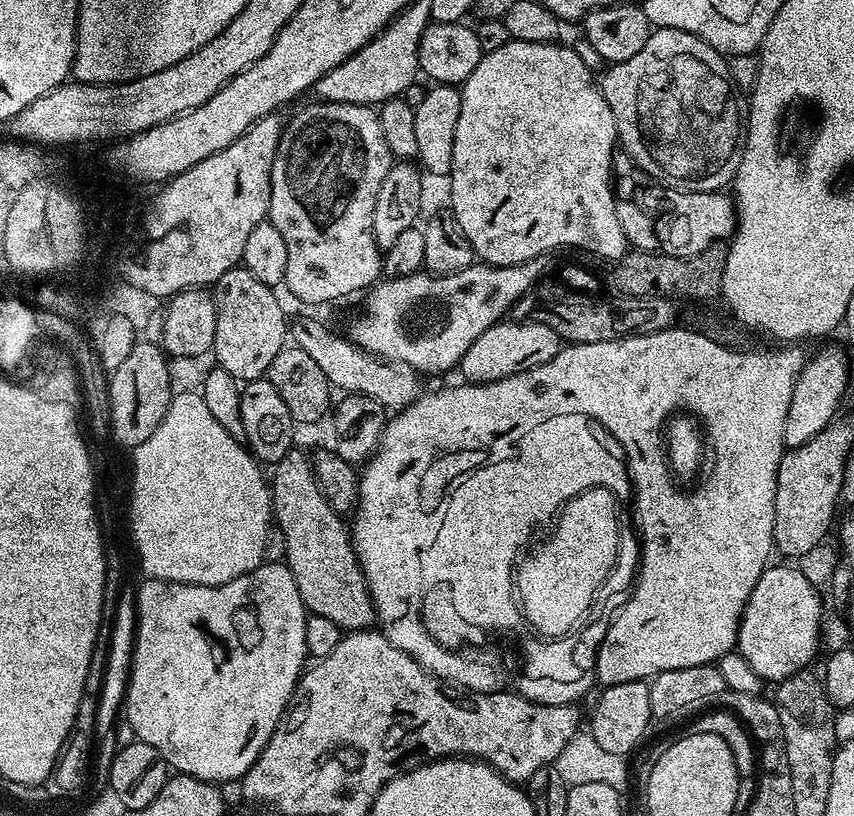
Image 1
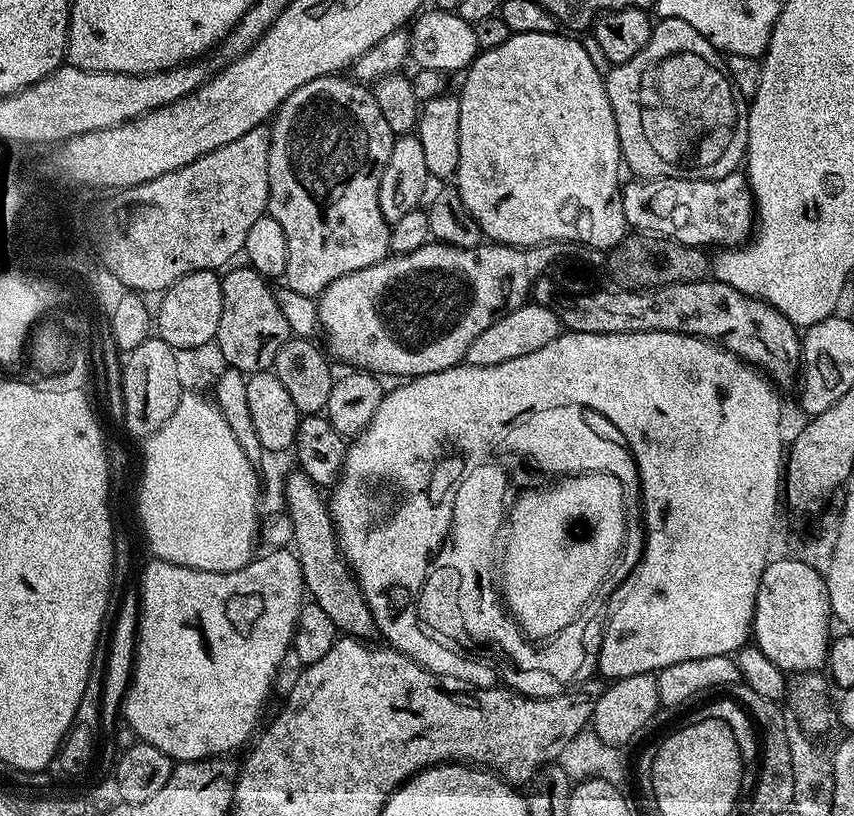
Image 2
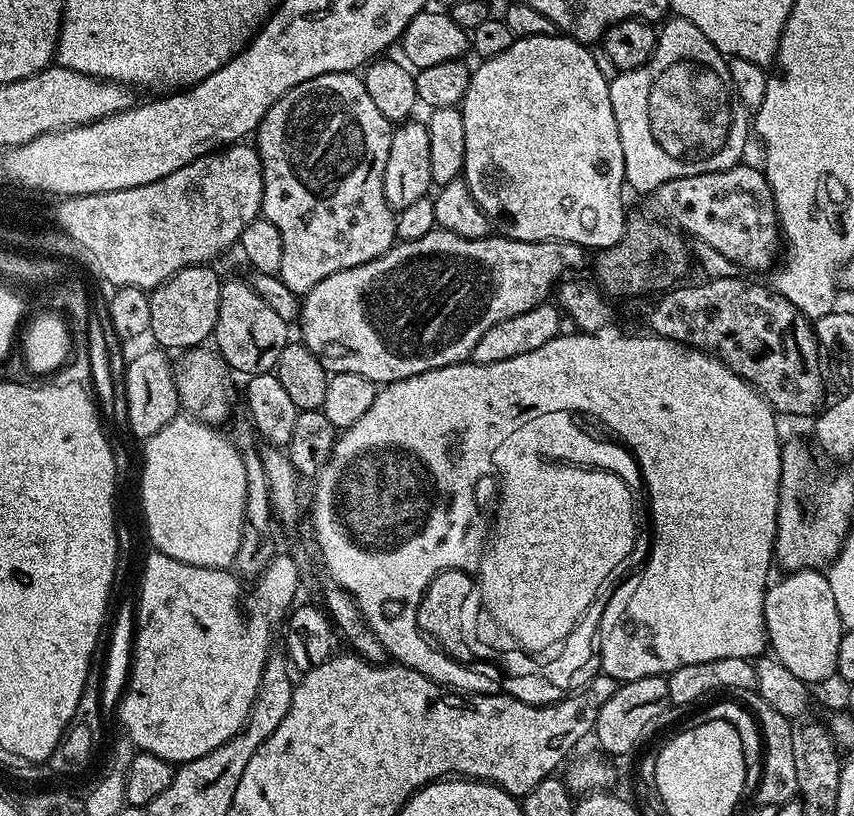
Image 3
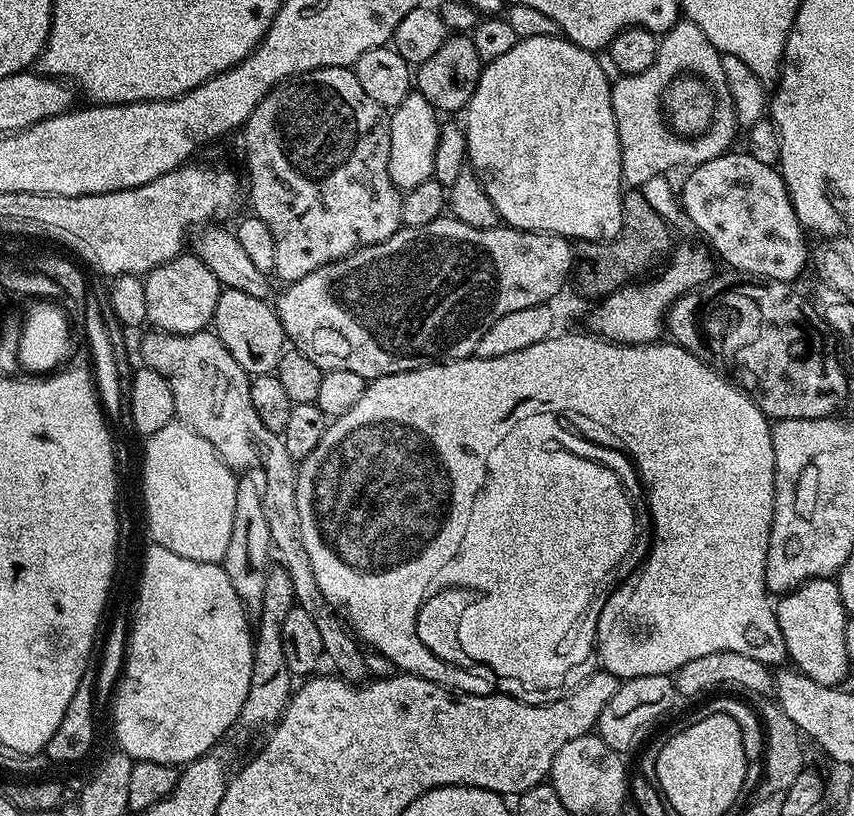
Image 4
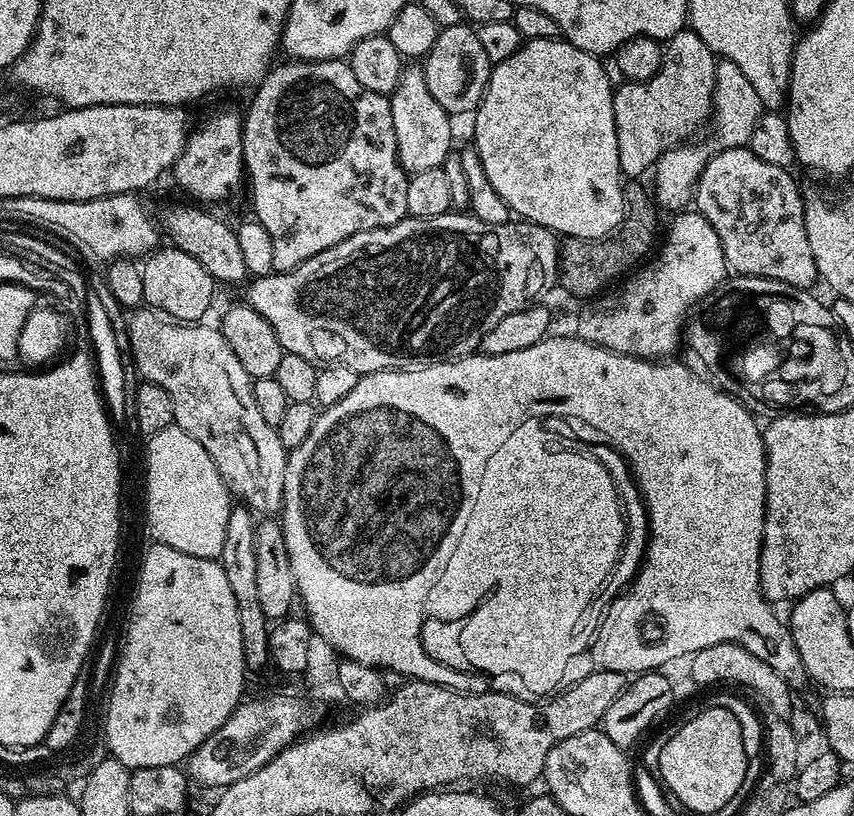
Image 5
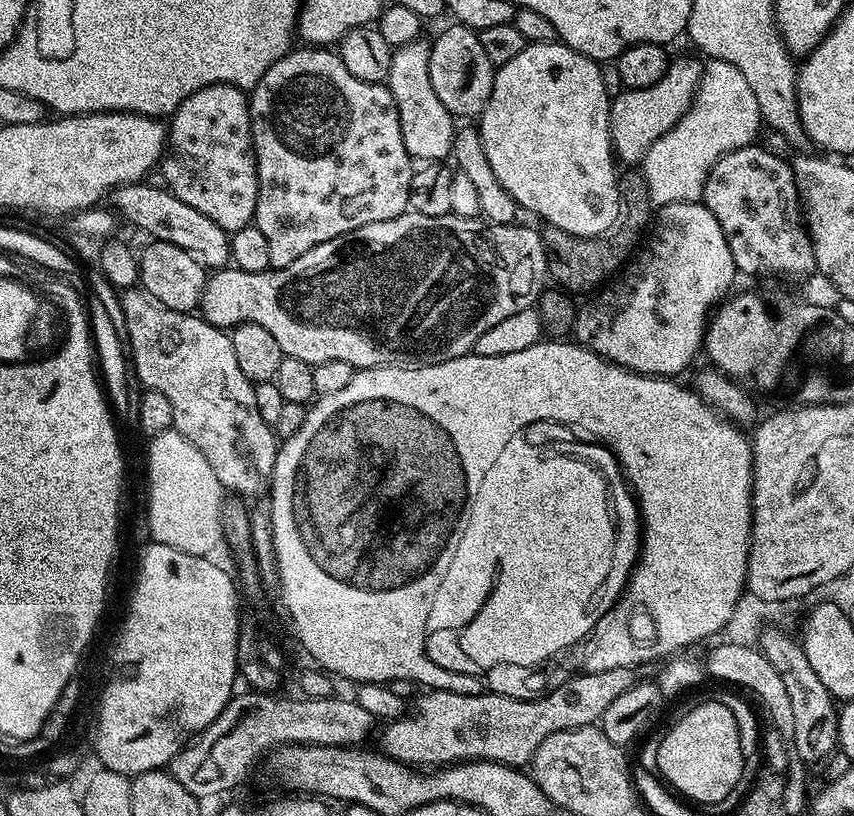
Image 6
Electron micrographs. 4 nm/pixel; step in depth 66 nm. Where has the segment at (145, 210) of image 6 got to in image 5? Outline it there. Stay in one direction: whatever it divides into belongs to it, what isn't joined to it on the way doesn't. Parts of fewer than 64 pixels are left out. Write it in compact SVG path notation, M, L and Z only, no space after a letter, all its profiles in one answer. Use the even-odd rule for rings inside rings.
M174 206L164 212L162 232L165 237L170 236L171 245L190 254L191 257L201 262L203 268L219 283L234 284L247 279L246 264L243 261L242 250L235 229L222 222L218 217L204 212L198 206Z

